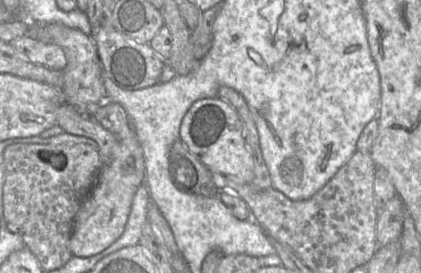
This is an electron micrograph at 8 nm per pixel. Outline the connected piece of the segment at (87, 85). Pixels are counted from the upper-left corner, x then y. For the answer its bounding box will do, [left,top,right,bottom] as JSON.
[35,23,107,111]

